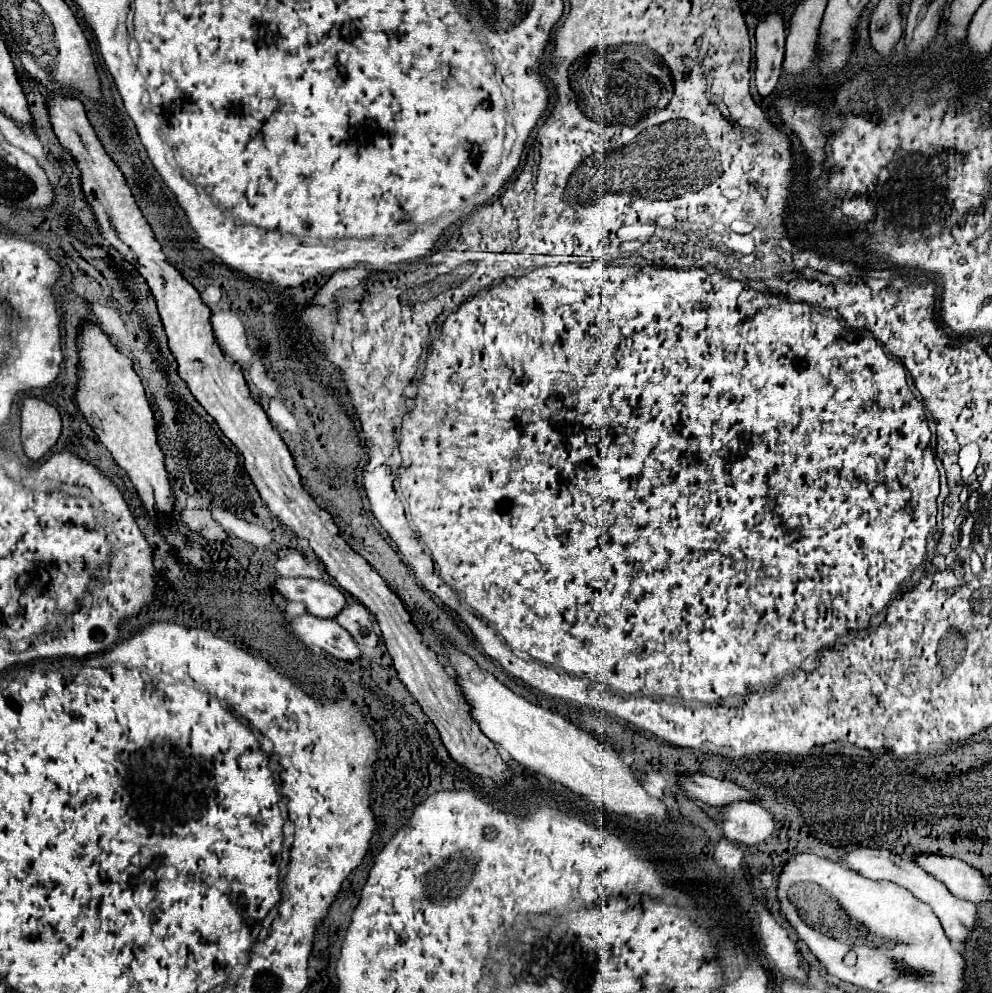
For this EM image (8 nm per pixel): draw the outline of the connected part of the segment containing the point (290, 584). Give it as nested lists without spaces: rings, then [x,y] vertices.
[[[280,577],[274,581],[274,589],[290,601],[306,605],[308,613],[314,617],[336,617],[346,605],[342,591],[326,581],[316,581],[308,577]]]

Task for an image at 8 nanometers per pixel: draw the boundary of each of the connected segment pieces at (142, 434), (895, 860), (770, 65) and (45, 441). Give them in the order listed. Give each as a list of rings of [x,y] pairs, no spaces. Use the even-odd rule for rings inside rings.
[[[88,323],[82,329],[78,375],[80,381],[76,403],[80,411],[94,427],[100,443],[104,443],[116,463],[128,471],[144,507],[148,511],[160,513],[160,521],[164,521],[164,513],[172,511],[174,495],[170,491],[168,473],[164,469],[164,453],[156,441],[154,413],[146,399],[142,381],[132,369],[132,361],[110,343],[98,325]]]
[[[858,847],[858,849],[850,851],[844,859],[840,859],[840,865],[848,867],[848,869],[864,875],[864,877],[870,877],[870,879],[876,879],[876,881],[892,881],[892,883],[908,889],[914,897],[918,897],[920,901],[924,901],[932,907],[932,911],[938,917],[938,921],[942,923],[948,939],[958,943],[958,945],[966,943],[966,939],[970,937],[970,933],[976,925],[976,905],[974,903],[954,897],[942,881],[938,881],[934,875],[926,873],[922,867],[918,867],[914,861],[910,861],[906,857],[898,857],[892,851],[884,851],[884,849]]]
[[[770,13],[756,27],[756,71],[754,83],[762,97],[776,89],[784,61],[784,19],[780,13]]]
[[[28,397],[22,405],[22,447],[32,463],[38,463],[60,437],[60,415],[42,399]]]

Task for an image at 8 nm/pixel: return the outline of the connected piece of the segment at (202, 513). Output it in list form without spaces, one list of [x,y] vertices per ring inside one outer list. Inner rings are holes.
[[[186,507],[186,509],[182,509],[180,517],[182,517],[182,523],[190,531],[202,535],[206,541],[224,541],[226,539],[224,529],[212,519],[210,511],[206,511],[206,509],[188,509]]]

